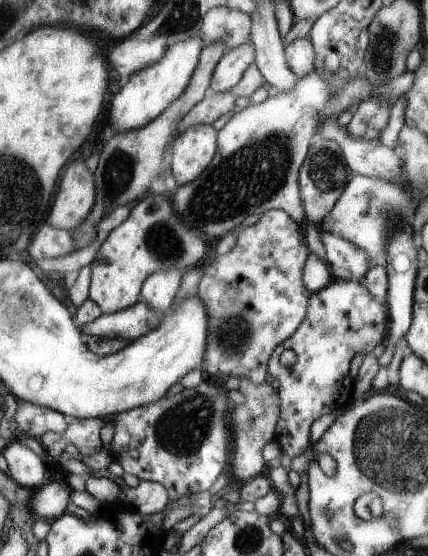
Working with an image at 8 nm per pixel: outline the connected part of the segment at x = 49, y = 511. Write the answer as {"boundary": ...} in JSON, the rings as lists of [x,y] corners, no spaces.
{"boundary":[[[63,483],[40,486],[30,497],[29,507],[37,518],[57,519],[67,511],[73,489]]]}

